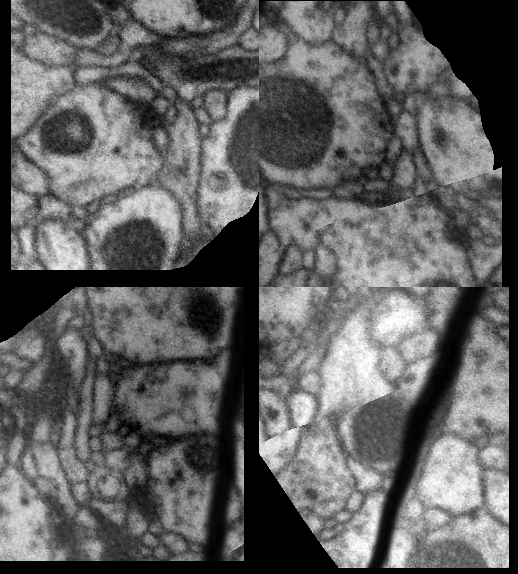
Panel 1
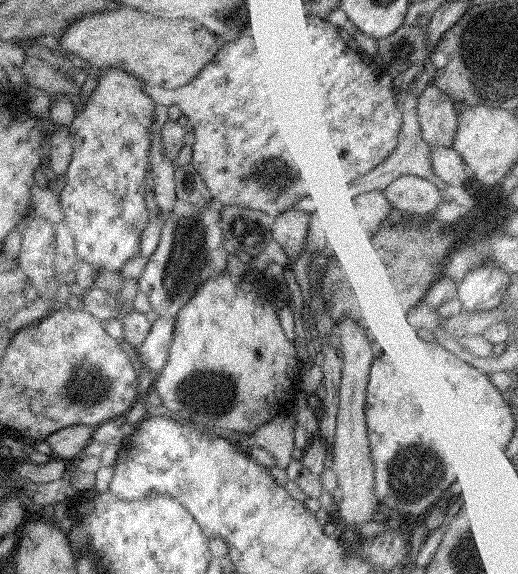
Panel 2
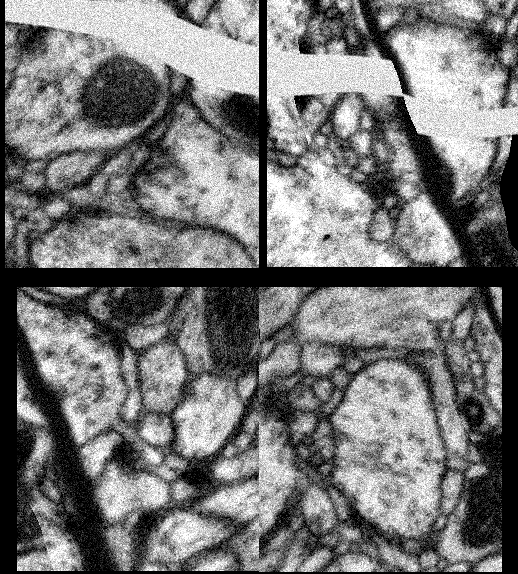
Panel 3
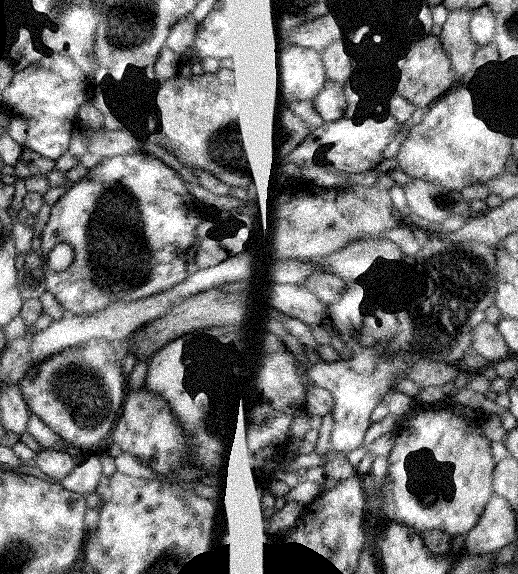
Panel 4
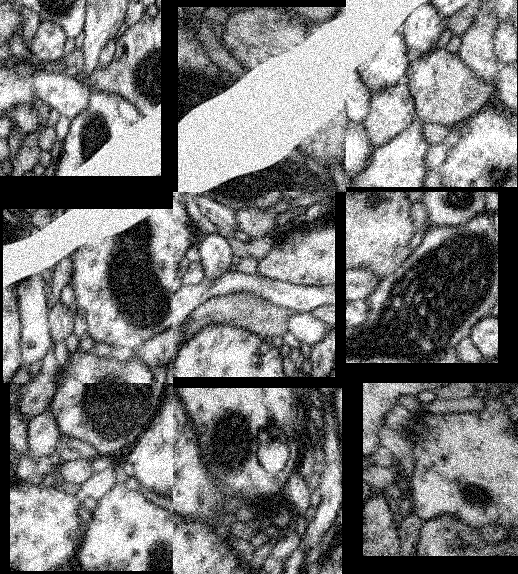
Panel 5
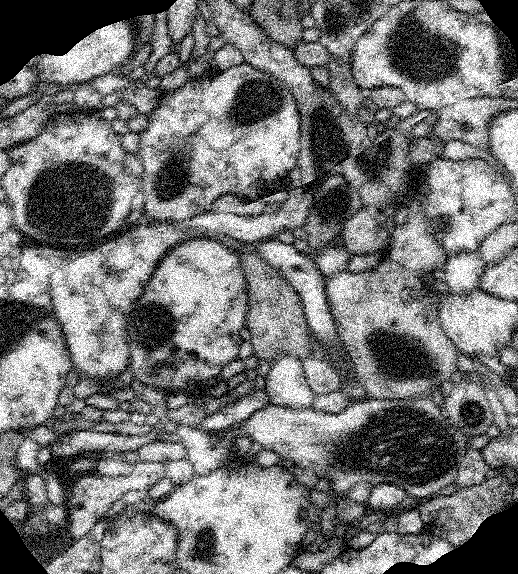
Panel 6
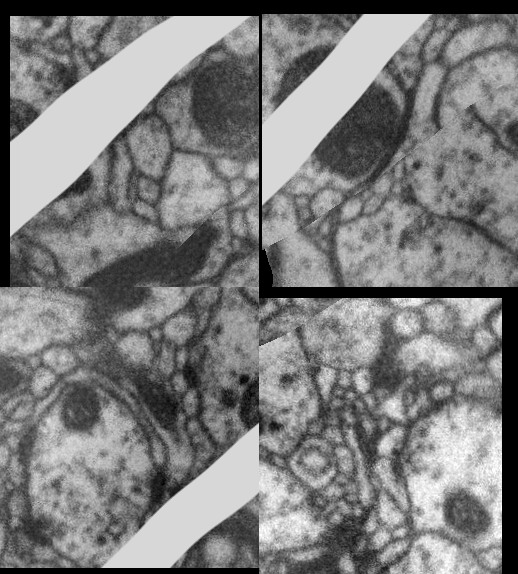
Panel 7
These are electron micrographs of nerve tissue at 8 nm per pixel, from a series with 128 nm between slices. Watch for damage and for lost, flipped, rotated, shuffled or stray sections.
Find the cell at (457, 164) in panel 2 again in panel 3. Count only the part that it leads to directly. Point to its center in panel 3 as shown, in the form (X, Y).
(156, 429)

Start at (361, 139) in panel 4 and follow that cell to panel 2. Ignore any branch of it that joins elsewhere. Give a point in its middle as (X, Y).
(491, 139)

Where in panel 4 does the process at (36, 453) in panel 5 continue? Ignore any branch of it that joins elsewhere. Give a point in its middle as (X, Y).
(13, 413)

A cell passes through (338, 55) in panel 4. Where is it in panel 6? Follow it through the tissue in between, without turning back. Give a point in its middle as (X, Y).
(508, 237)

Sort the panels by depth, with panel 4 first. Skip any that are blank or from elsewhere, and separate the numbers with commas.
4, 5, 6, 1, 7, 3, 2

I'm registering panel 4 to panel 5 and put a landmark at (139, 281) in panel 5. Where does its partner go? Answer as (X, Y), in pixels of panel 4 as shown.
(123, 248)

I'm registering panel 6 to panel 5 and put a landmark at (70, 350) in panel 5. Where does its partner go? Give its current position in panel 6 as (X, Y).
(103, 127)

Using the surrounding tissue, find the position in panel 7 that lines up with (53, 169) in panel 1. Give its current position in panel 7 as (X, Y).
(45, 97)

